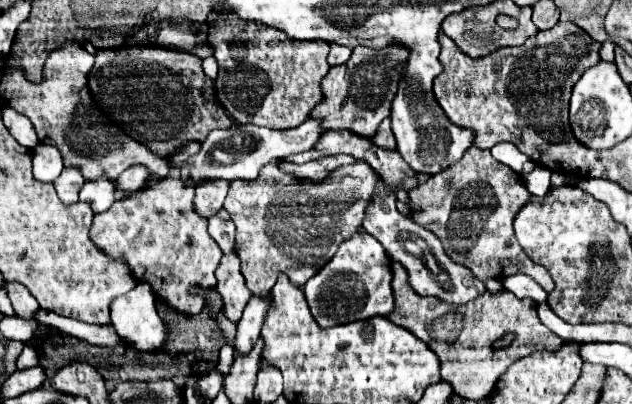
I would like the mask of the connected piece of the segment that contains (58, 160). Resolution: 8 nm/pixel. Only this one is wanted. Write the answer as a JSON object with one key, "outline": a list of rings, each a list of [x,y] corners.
{"outline":[[[38,144],[32,150],[34,156],[34,176],[44,182],[52,182],[62,172],[62,156],[54,146]]]}

